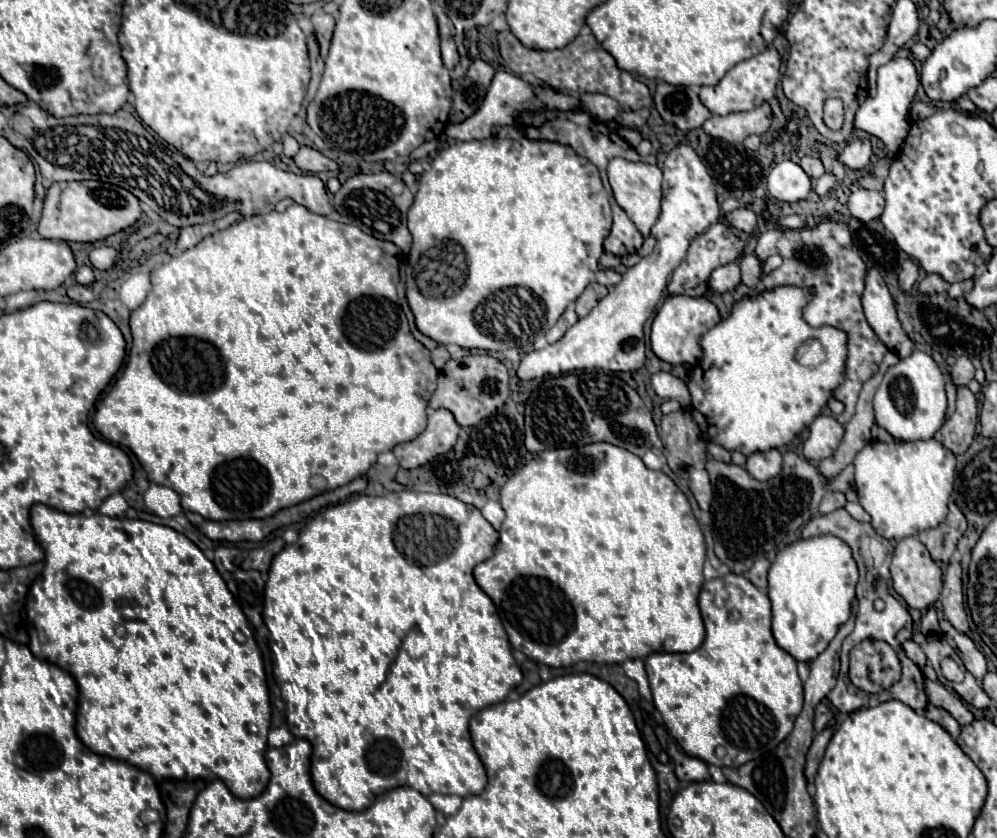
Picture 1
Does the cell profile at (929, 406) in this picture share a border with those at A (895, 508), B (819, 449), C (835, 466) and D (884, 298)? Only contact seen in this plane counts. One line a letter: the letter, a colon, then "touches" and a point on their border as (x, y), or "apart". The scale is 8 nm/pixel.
A: touches (918, 439)
B: apart
C: touches (878, 386)
D: touches (908, 354)

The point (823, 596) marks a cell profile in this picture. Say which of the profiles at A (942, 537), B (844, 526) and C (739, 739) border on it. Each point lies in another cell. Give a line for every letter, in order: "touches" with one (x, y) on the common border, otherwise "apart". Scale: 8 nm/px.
A: apart
B: touches (835, 536)
C: touches (773, 635)

